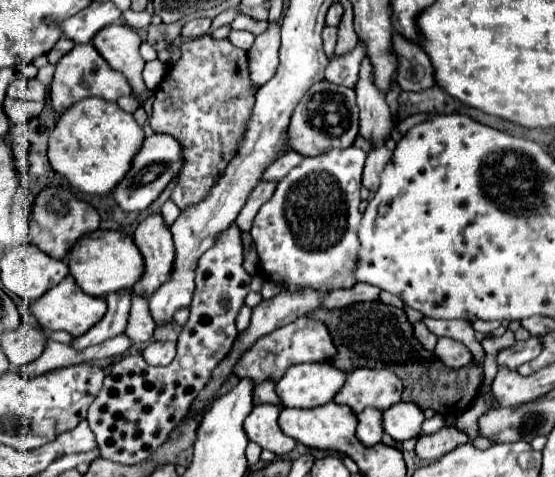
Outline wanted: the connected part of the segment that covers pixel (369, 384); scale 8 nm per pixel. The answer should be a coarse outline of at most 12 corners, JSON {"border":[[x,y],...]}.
{"border":[[354,369],[334,401],[356,413],[398,403],[402,381],[388,369]]}

